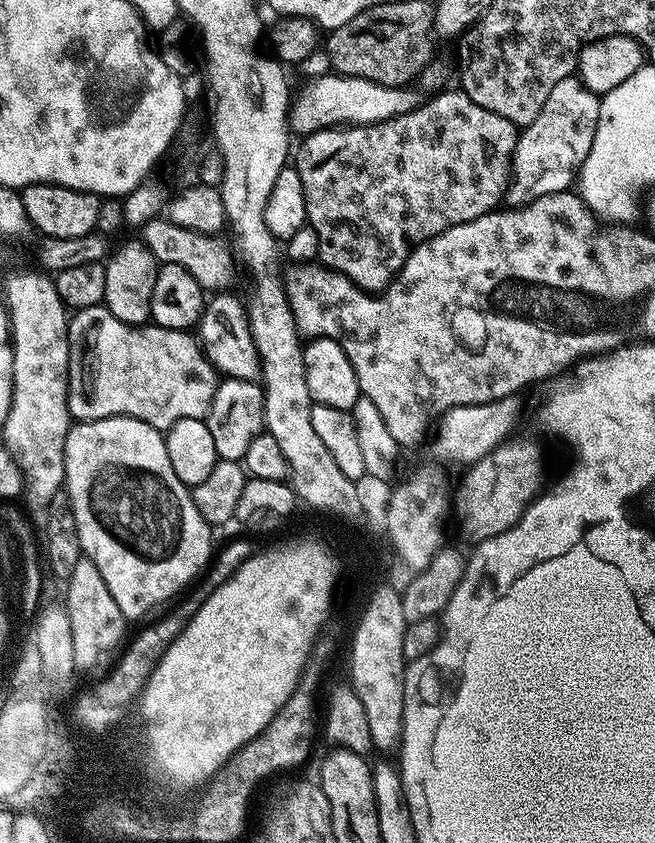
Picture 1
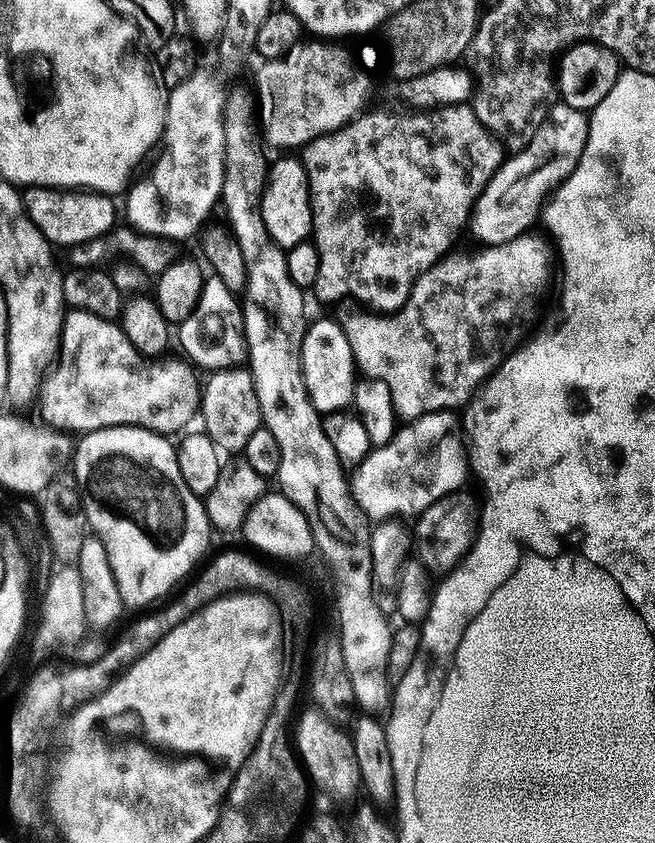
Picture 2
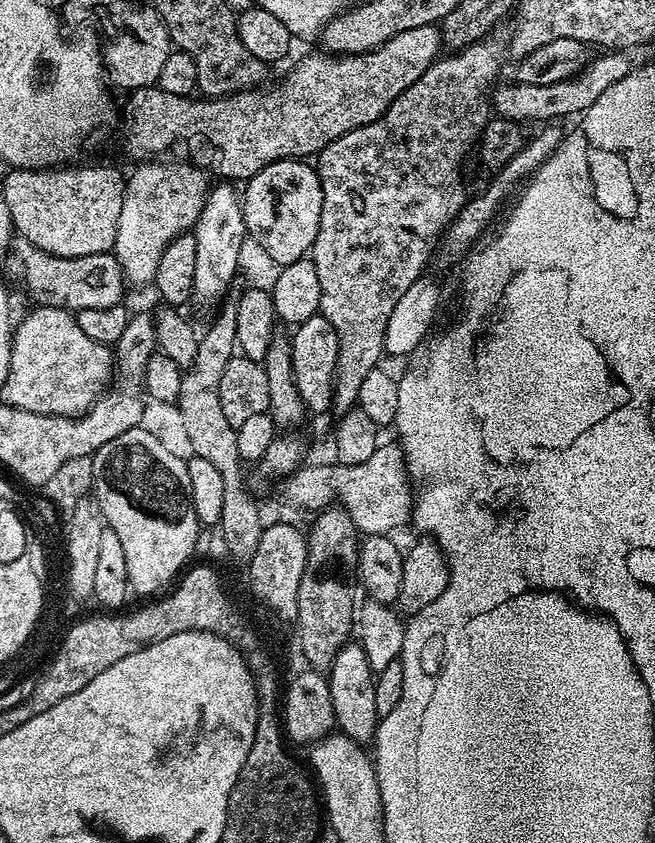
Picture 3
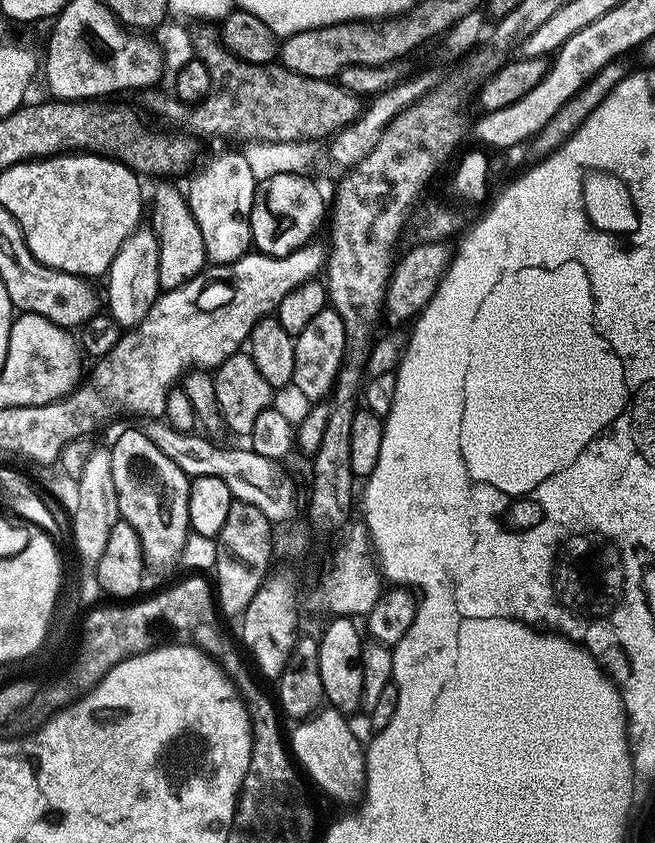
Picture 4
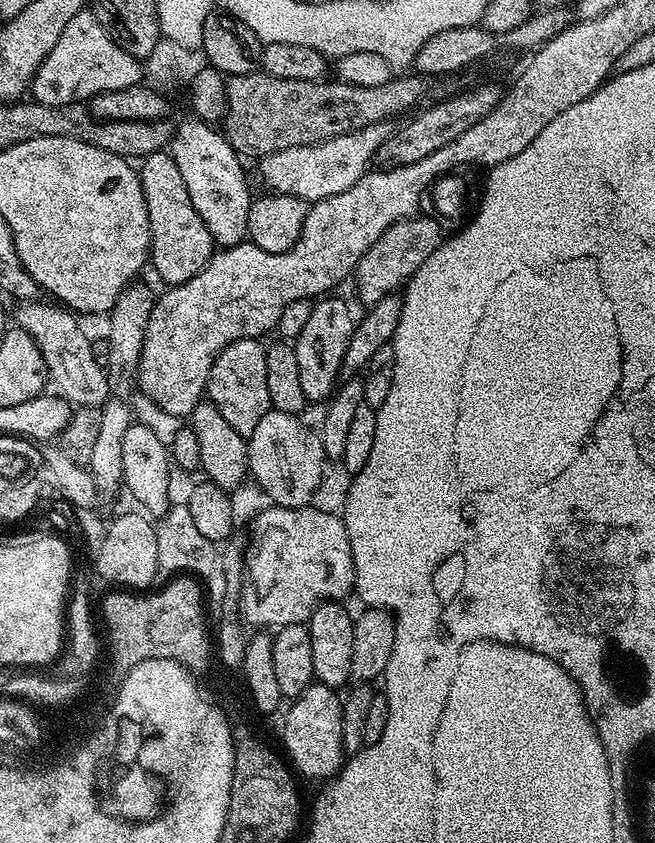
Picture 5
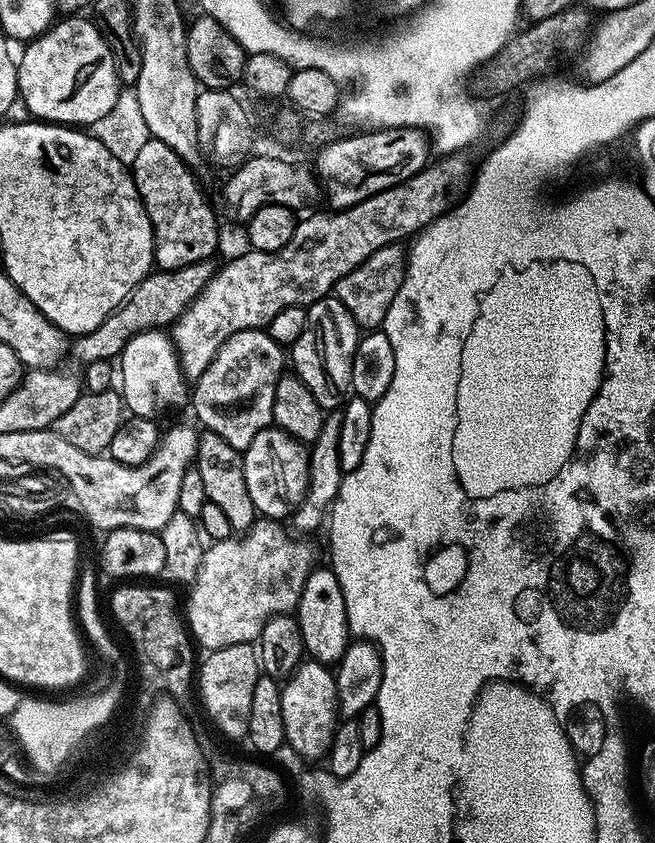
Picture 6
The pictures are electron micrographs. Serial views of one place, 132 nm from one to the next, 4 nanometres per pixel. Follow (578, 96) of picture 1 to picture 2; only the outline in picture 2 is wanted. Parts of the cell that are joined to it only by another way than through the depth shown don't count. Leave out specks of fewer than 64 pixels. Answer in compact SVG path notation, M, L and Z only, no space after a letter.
M562 102L553 103L549 107L547 119L531 136L527 146L505 159L476 200L476 204L472 208L472 215L469 217L468 230L469 232L471 230L473 236L480 241L478 243L492 247L525 235L531 229L529 227L535 220L537 223L547 196L573 172L574 166L577 165L577 160L581 157L582 150L585 148L587 137L587 113Z

